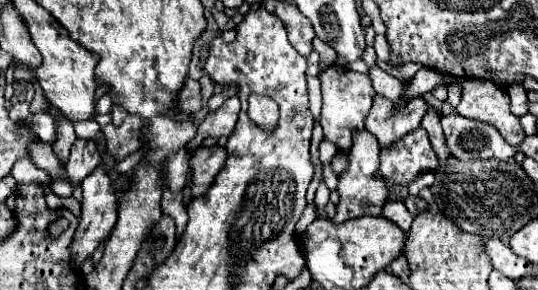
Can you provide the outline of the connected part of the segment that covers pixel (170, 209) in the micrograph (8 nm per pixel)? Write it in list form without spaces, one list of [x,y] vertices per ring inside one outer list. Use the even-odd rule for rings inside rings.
[[[163,189],[163,199],[161,199],[161,209],[165,215],[173,217],[175,225],[177,225],[177,239],[181,239],[185,225],[187,225],[187,211],[183,207],[183,193],[171,193],[167,189]]]

